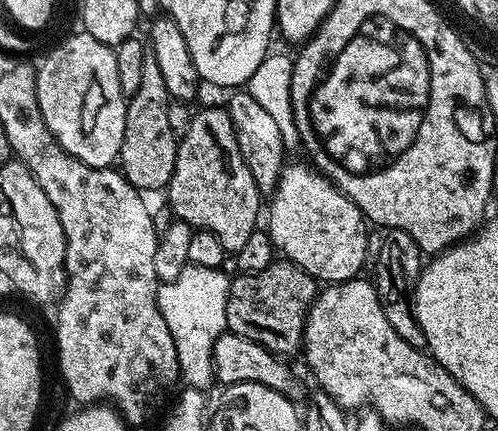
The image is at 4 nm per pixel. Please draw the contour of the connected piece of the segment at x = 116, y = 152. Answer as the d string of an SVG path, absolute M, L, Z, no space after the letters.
M78 32L70 38L63 39L42 60L41 66L36 67L39 112L43 112L43 120L51 136L55 136L58 144L71 156L75 156L83 164L93 166L96 170L112 167L121 156L127 96L119 84L119 68L115 68L116 59L117 52L114 47L95 40L95 36Z

